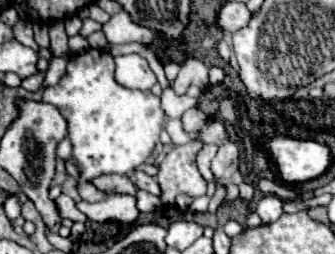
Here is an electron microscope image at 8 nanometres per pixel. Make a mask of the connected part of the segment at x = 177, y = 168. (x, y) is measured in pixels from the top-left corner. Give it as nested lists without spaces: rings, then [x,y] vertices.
[[[196,140],[184,146],[174,146],[168,152],[156,176],[158,184],[162,186],[162,202],[174,202],[174,198],[182,192],[190,196],[206,194],[206,180],[196,168],[196,154],[200,148],[202,142]]]

